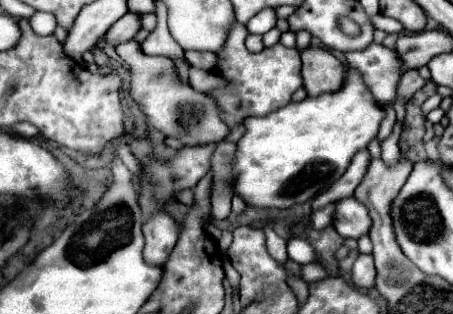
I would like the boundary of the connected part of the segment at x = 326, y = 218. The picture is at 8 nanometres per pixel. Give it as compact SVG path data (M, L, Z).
M328 204L324 210L320 212L312 212L310 218L312 218L312 228L314 230L324 230L326 226L330 226L332 222L332 212L334 212L334 204Z

